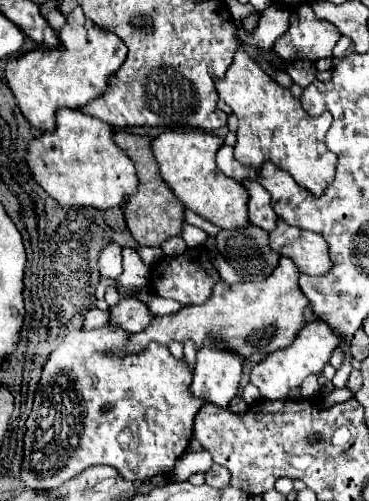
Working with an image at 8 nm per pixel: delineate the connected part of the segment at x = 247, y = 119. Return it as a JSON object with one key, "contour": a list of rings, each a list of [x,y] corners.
{"contour":[[[242,46],[235,52],[233,64],[227,68],[225,76],[215,80],[215,86],[221,100],[227,102],[233,114],[239,118],[235,158],[243,166],[257,168],[265,160],[271,160],[277,168],[289,172],[297,184],[315,196],[327,188],[337,166],[337,156],[325,146],[325,134],[333,124],[329,112],[311,118],[291,90],[279,86],[271,76],[267,76]]]}

